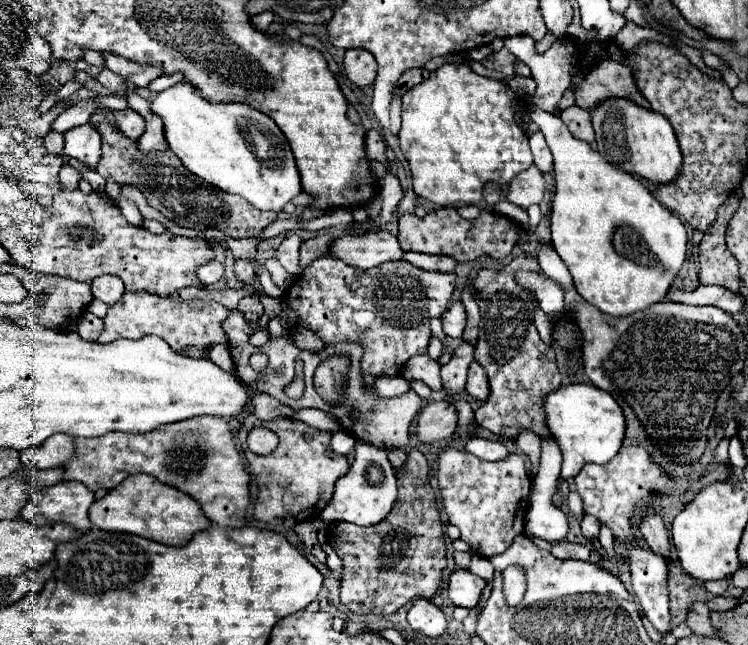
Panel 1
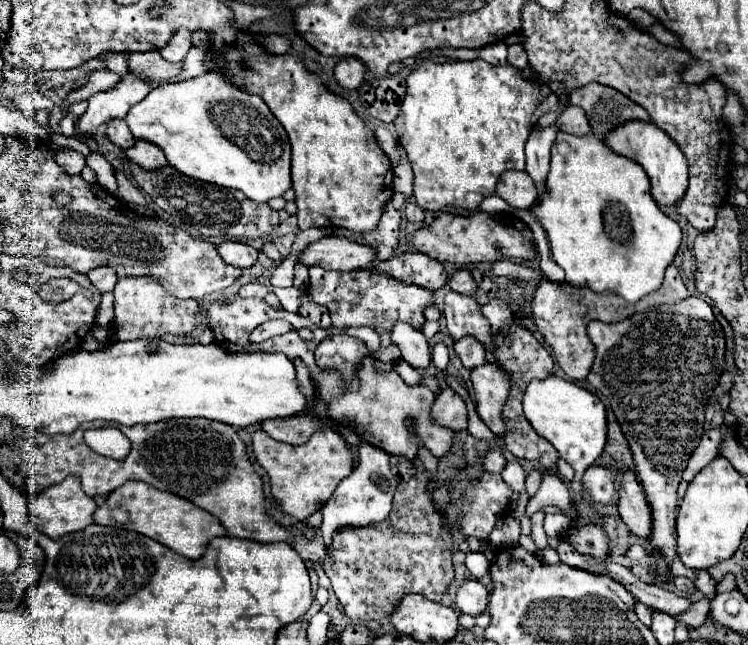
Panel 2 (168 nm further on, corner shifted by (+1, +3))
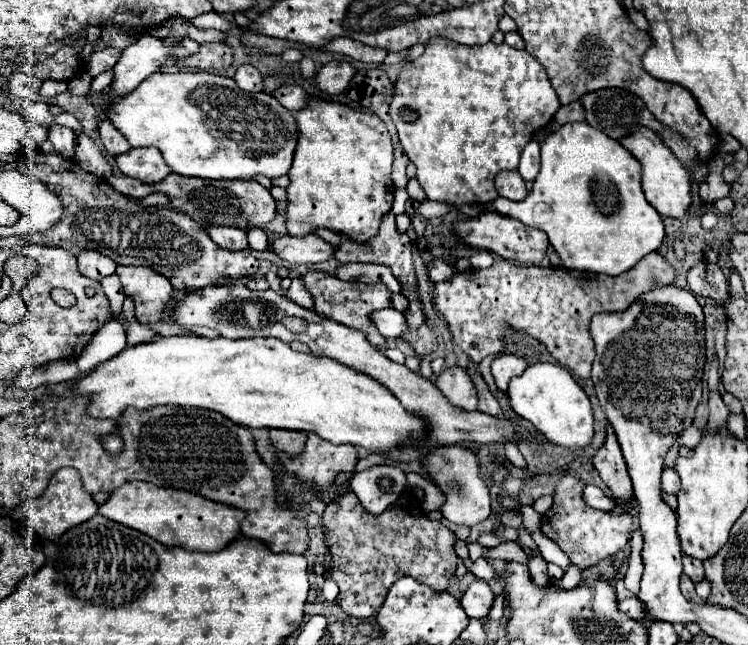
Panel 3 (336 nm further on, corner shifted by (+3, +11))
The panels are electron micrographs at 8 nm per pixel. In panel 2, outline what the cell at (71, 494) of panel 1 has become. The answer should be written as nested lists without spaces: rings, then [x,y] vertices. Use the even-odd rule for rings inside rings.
[[[67,477],[65,481],[61,481],[55,487],[47,487],[45,491],[39,493],[39,497],[35,497],[29,503],[29,517],[35,525],[37,531],[49,535],[51,539],[59,539],[67,533],[73,531],[81,531],[87,525],[93,523],[93,511],[97,509],[97,503],[93,501],[93,497],[89,497],[87,493],[83,493],[81,489],[81,481],[79,477]]]

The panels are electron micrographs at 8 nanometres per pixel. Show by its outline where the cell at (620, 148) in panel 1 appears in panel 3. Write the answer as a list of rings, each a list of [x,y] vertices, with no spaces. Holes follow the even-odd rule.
[[[641,129],[625,139],[621,139],[621,145],[633,153],[633,157],[641,163],[641,183],[643,183],[643,193],[647,201],[661,213],[661,217],[671,217],[671,219],[683,219],[685,213],[689,211],[693,199],[691,199],[691,177],[683,169],[681,161],[671,153],[669,147],[651,131],[651,129]]]

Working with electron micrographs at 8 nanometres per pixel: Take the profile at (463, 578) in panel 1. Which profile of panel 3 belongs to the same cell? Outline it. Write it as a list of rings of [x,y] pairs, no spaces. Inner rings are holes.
[[[475,579],[469,585],[469,589],[465,591],[465,595],[461,599],[461,605],[471,619],[485,619],[489,615],[489,609],[493,605],[493,601],[495,601],[493,597],[495,597],[495,593],[491,591],[489,583],[485,583],[481,579]]]

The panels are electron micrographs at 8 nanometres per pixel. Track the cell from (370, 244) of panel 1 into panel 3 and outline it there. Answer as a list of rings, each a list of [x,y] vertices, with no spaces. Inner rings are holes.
[[[283,235],[283,237],[273,239],[269,247],[271,251],[275,251],[277,257],[293,265],[321,263],[321,261],[331,259],[335,253],[335,249],[317,235],[305,235],[305,237]]]

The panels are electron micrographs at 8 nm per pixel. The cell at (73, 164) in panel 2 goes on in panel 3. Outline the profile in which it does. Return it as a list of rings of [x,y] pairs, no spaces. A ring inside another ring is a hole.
[[[51,125],[49,127],[49,141],[55,145],[57,153],[61,153],[65,159],[75,157],[75,133],[69,127],[63,125]]]

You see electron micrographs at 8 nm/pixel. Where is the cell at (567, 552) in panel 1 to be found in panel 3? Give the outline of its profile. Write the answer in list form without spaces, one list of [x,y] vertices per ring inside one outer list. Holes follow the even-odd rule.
[[[571,565],[569,571],[563,575],[563,579],[555,583],[555,589],[565,589],[565,591],[575,589],[579,585],[579,581],[581,581],[581,575],[583,575],[583,571],[577,569],[575,565]]]

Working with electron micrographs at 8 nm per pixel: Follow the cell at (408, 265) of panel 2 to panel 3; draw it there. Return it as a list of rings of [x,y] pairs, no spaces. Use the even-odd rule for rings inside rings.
[[[345,263],[335,269],[337,279],[341,281],[359,281],[359,283],[383,283],[389,291],[401,293],[401,285],[385,269],[385,265],[361,265],[361,263]]]

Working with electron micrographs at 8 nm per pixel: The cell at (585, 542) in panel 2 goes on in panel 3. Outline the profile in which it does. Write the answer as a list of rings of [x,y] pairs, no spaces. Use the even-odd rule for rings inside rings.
[[[565,473],[557,481],[553,493],[553,505],[541,519],[541,533],[545,533],[545,537],[555,541],[575,567],[585,571],[595,567],[601,559],[617,555],[627,547],[633,517],[629,513],[605,513],[589,507],[583,501],[583,489],[585,489],[585,481],[569,473]]]

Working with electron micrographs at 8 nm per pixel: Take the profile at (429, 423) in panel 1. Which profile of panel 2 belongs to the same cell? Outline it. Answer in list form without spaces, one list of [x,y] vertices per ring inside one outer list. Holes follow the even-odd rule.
[[[443,389],[443,393],[435,399],[431,407],[431,417],[435,417],[435,421],[441,427],[447,427],[455,433],[467,429],[465,401],[459,395],[455,395],[453,389]]]

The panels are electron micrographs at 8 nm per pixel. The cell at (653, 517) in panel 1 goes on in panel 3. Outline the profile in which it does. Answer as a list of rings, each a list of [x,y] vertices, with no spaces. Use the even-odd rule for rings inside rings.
[[[607,425],[607,439],[605,439],[603,447],[595,453],[593,465],[599,473],[599,477],[603,479],[603,483],[611,489],[613,499],[619,505],[625,505],[633,499],[631,477],[627,473],[627,465],[625,465],[619,441],[617,441],[611,425]]]

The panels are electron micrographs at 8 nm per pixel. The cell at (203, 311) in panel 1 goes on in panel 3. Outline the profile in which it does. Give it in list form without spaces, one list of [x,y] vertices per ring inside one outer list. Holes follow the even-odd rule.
[[[117,267],[117,275],[127,295],[135,301],[135,317],[139,323],[165,321],[171,309],[173,287],[167,277],[149,267]]]

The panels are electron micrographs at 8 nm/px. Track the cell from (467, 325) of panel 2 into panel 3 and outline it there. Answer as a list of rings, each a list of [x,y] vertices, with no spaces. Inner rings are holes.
[[[649,253],[645,259],[641,259],[631,271],[619,275],[619,277],[609,277],[609,275],[581,275],[575,277],[569,269],[563,267],[549,267],[549,265],[515,265],[503,259],[497,259],[491,267],[487,269],[469,269],[469,271],[455,271],[451,279],[433,283],[433,303],[437,311],[443,315],[447,321],[453,341],[459,345],[461,351],[465,351],[475,363],[481,363],[487,355],[497,355],[503,351],[503,339],[507,339],[509,329],[515,331],[525,331],[525,335],[537,339],[541,345],[547,347],[547,351],[553,355],[553,359],[561,365],[567,367],[573,375],[581,379],[591,377],[591,365],[595,359],[595,347],[593,339],[589,337],[589,323],[595,313],[605,313],[605,311],[625,311],[641,293],[653,289],[655,285],[671,285],[675,279],[673,267],[665,261],[663,255],[659,253]]]

